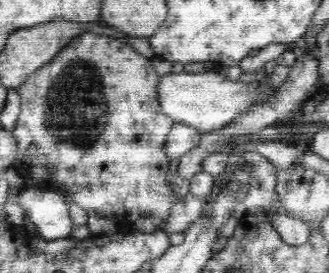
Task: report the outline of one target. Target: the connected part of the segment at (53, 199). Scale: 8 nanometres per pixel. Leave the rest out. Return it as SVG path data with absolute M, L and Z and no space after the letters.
M27 184L22 189L19 204L44 239L66 238L76 227L70 217L70 202L58 189L41 191Z

